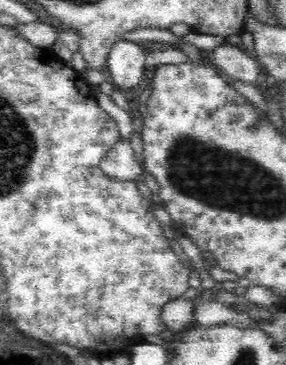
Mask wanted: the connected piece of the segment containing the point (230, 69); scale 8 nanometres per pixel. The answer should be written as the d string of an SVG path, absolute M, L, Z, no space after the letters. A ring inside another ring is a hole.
M228 43L221 44L210 51L213 53L212 64L221 71L228 73L232 79L240 79L245 83L257 85L259 66L257 61L244 48Z

